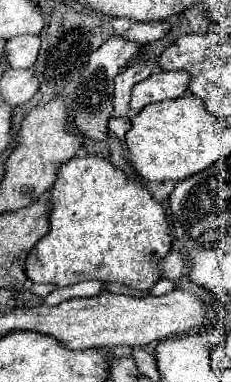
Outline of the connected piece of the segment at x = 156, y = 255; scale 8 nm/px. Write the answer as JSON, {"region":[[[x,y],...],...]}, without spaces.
{"region":[[[87,155],[87,157],[75,157],[71,161],[67,161],[57,175],[57,181],[51,189],[51,203],[53,203],[53,211],[51,211],[51,231],[31,249],[29,259],[25,263],[25,273],[33,283],[53,283],[57,287],[67,287],[67,285],[77,285],[81,281],[103,281],[103,283],[123,283],[131,289],[139,289],[139,291],[149,291],[159,279],[161,279],[161,267],[159,261],[169,253],[171,249],[171,231],[169,231],[169,221],[167,221],[167,209],[163,207],[163,203],[159,203],[157,199],[153,199],[153,195],[149,193],[147,185],[143,181],[131,179],[127,177],[121,169],[117,169],[111,161],[99,157],[99,155]]]}

